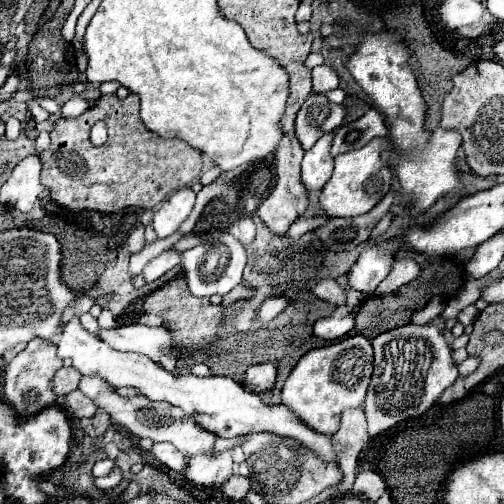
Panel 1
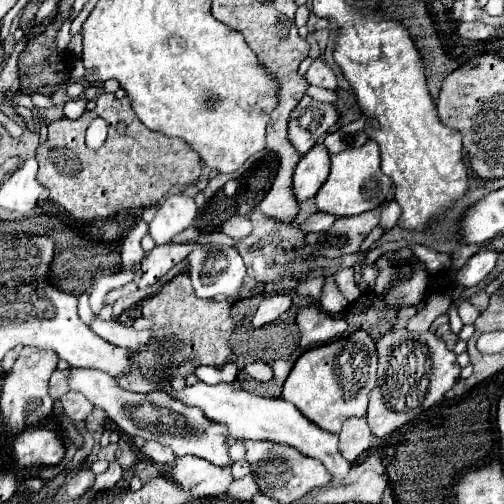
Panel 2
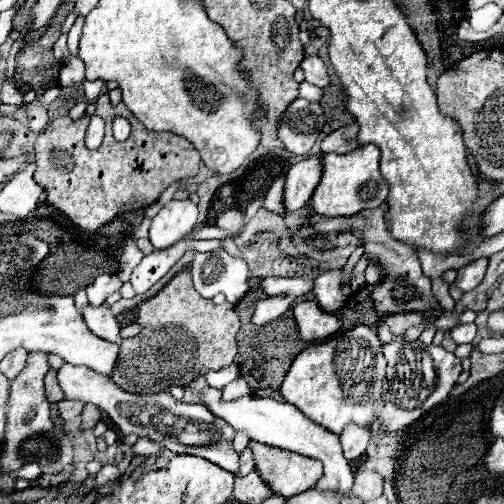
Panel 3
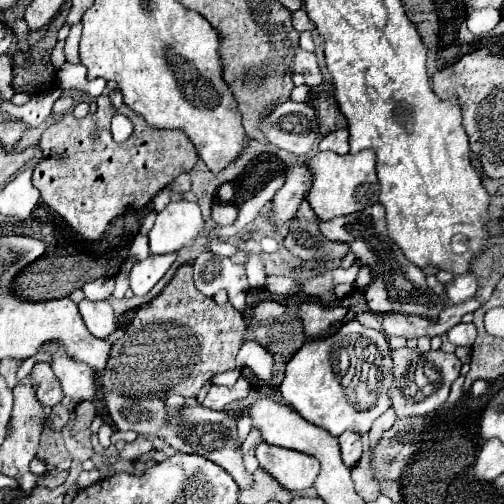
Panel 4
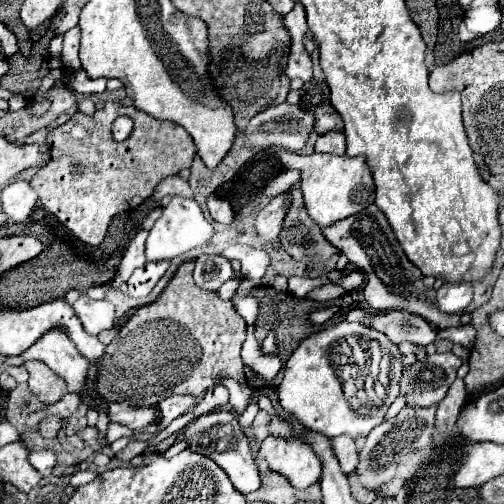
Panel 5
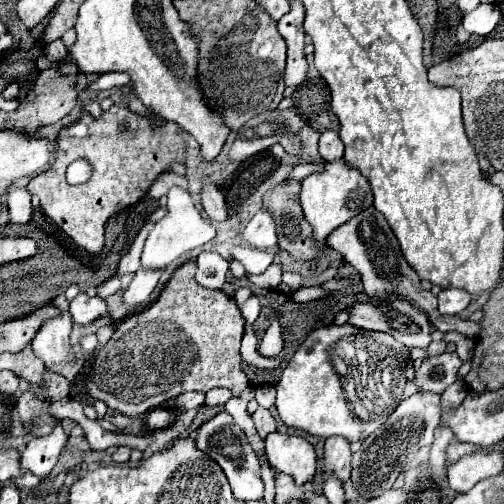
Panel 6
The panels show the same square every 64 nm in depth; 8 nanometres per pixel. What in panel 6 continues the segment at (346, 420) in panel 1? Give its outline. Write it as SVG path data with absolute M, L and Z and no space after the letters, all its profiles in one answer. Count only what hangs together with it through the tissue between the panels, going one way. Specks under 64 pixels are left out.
M344 436L326 438L324 464L328 468L328 470L324 470L324 478L328 478L328 474L340 476L340 480L344 480L344 482L350 478L352 450L350 450L350 442Z

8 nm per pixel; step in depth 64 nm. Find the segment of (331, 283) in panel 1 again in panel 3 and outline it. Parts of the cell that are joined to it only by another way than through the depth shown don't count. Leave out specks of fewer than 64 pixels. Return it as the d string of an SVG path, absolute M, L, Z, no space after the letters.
M266 278L262 280L262 290L268 296L292 296L294 300L298 296L304 296L312 292L314 280L308 278Z

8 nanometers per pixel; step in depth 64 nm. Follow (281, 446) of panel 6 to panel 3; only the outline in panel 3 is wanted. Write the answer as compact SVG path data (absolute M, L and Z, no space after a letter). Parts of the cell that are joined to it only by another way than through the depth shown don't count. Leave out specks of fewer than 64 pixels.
M250 442L250 450L260 478L276 496L292 498L312 488L322 478L322 464L314 458L306 458L260 442Z

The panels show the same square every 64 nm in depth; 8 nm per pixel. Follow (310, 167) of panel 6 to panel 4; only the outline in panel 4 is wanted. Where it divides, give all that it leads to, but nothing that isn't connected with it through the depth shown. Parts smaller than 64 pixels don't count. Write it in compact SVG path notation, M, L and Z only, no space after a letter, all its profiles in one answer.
M284 176L274 178L262 192L258 192L256 196L252 196L248 202L244 202L244 206L240 208L240 216L236 220L236 224L225 227L217 227L213 234L217 236L230 237L238 234L248 222L252 222L260 210L274 198L274 194L278 192L278 188L284 186Z

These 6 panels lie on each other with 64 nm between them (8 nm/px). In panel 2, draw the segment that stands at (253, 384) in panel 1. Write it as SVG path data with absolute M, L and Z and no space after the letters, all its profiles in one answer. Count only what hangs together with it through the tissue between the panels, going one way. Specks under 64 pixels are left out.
M256 362L256 364L248 364L246 372L256 380L256 382L270 382L272 380L272 368L264 362Z

